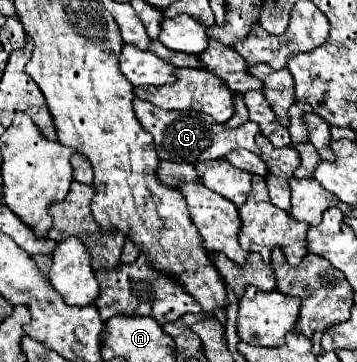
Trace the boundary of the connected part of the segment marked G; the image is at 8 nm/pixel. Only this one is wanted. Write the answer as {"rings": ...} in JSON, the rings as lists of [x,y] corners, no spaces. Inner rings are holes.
{"rings":[[[134,98],[134,112],[136,112],[136,118],[142,124],[142,128],[154,136],[154,146],[156,146],[160,160],[196,164],[202,160],[222,158],[224,154],[228,154],[228,150],[236,150],[236,148],[246,148],[254,154],[258,154],[258,150],[260,150],[254,142],[254,136],[260,132],[260,128],[256,126],[256,122],[250,122],[250,120],[240,124],[238,128],[226,128],[224,124],[212,122],[212,118],[208,118],[202,112],[160,110],[152,104],[146,104],[140,98]]]}

